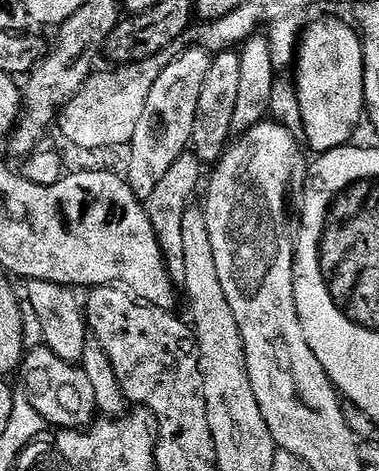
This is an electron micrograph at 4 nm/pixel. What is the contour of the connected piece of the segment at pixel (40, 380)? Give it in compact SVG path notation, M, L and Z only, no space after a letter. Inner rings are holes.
M37 345L24 356L22 376L26 398L33 403L35 414L42 420L49 419L56 427L84 429L97 418L98 408L94 397L94 385L90 385L90 377L77 364L68 363L50 348Z

